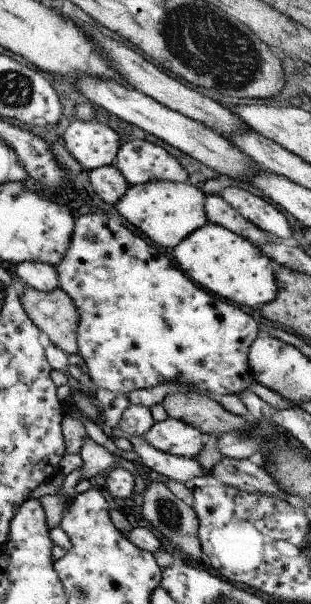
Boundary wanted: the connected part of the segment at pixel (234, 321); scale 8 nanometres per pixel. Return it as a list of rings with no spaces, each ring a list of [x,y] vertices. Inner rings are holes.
[[[106,214],[78,216],[74,221],[74,232],[72,232],[68,250],[66,250],[64,258],[60,260],[60,264],[55,268],[58,272],[58,282],[60,282],[61,289],[74,300],[78,310],[77,352],[86,362],[89,377],[96,389],[121,392],[127,395],[135,390],[154,388],[158,384],[168,384],[170,382],[170,384],[182,384],[190,390],[194,386],[196,393],[200,392],[200,394],[212,399],[224,396],[224,394],[238,395],[238,392],[242,392],[242,390],[249,390],[254,378],[251,376],[251,370],[249,369],[248,352],[250,345],[258,337],[259,328],[256,320],[250,314],[238,308],[238,305],[234,306],[233,303],[228,303],[225,299],[222,300],[222,298],[196,285],[180,267],[172,263],[166,256],[162,256],[162,253],[158,251],[154,244],[145,240],[143,236],[133,234],[117,218],[110,218]]]

